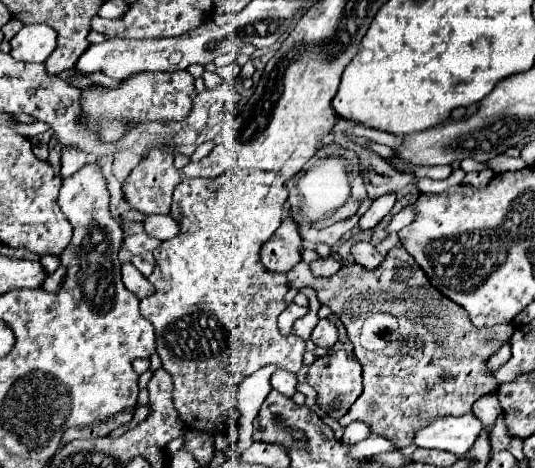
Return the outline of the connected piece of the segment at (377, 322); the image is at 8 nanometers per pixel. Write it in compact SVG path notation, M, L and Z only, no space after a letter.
M402 246L392 248L384 264L370 272L358 264L350 264L328 278L316 278L312 276L309 264L301 261L288 270L286 276L292 288L314 288L320 304L328 306L342 320L348 338L354 344L354 354L362 364L364 392L352 404L350 412L338 420L342 428L354 420L360 420L370 426L372 434L390 440L396 448L406 448L412 444L412 436L420 426L426 426L440 416L468 414L478 398L500 388L500 382L494 380L494 376L490 376L486 370L486 362L502 344L512 338L514 326L498 324L490 328L476 328L462 306L442 296L428 282L422 268Z

